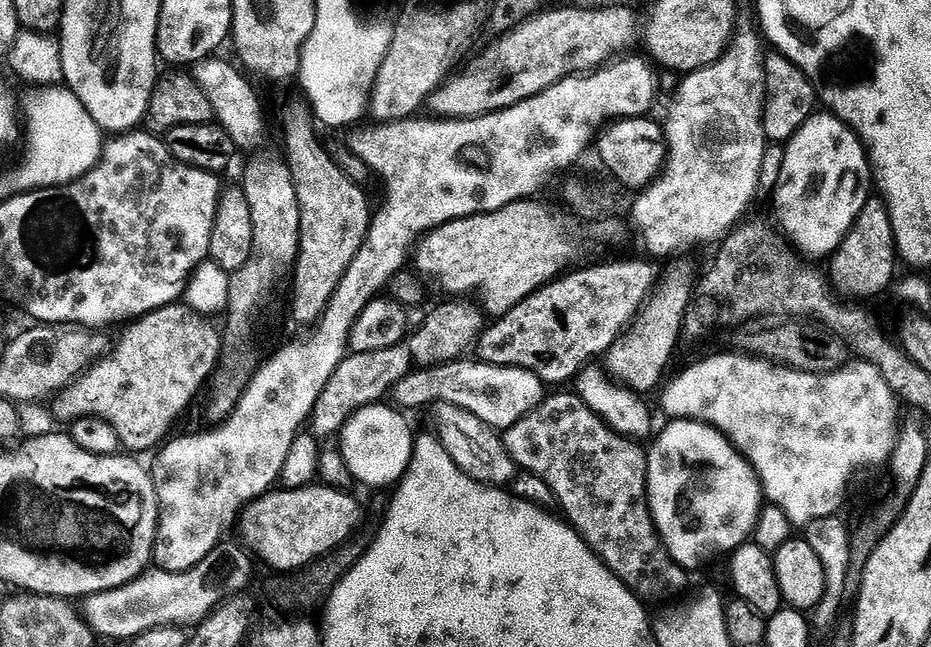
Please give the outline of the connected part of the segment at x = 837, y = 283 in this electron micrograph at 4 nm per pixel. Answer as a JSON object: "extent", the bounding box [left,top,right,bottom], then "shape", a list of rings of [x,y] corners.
{"extent":[830,199,898,302],"shape":[[[875,199],[863,201],[863,208],[851,230],[830,257],[830,283],[833,289],[845,297],[859,298],[864,302],[868,302],[871,296],[880,296],[884,291],[887,293],[893,287],[892,275],[896,272],[896,264],[898,265],[894,257],[892,223],[888,218],[887,207],[883,199]]]}

